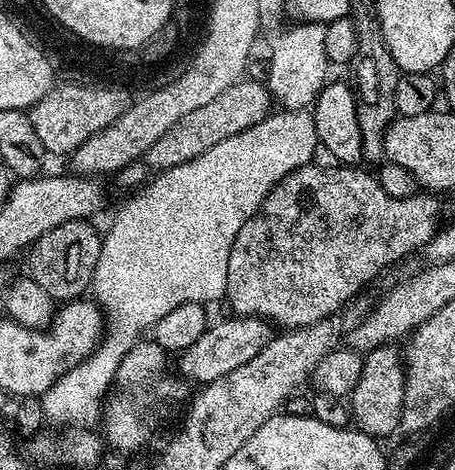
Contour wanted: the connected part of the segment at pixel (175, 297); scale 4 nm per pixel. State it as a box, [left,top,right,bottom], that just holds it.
[40,22,332,430]

